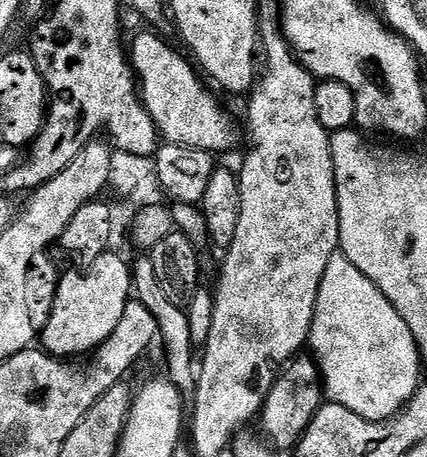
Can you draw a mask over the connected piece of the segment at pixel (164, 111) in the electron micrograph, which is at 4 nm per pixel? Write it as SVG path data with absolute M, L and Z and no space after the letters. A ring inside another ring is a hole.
M144 32L130 40L130 63L144 108L151 114L167 143L200 148L211 154L228 152L236 144L236 128L224 113L223 106L216 101L215 94L207 88L209 85L202 79L193 61L181 52L175 52L166 41L159 40L152 32Z

